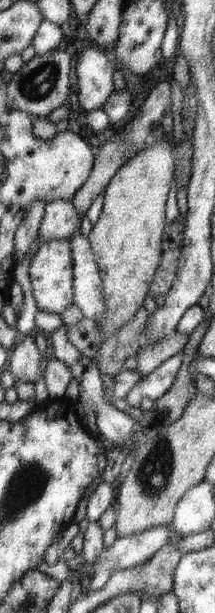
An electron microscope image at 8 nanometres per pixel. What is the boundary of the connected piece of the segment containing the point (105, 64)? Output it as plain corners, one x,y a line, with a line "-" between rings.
93,44
81,52
75,64
78,104
86,111
102,106
115,90
114,68
104,49

